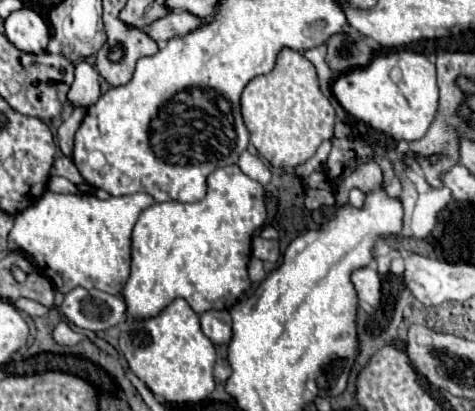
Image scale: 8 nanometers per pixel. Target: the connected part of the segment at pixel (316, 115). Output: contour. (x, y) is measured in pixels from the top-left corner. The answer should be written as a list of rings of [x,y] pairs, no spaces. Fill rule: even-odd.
[[[283,47],[277,55],[275,67],[267,75],[259,75],[247,83],[247,87],[241,93],[241,113],[245,127],[249,131],[249,139],[255,145],[257,153],[267,159],[273,167],[297,167],[311,159],[317,151],[317,147],[333,137],[333,121],[335,121],[335,109],[329,103],[329,99],[319,89],[319,77],[309,59],[305,59],[299,51],[293,51],[289,47]]]

